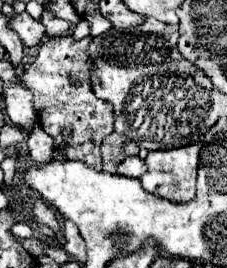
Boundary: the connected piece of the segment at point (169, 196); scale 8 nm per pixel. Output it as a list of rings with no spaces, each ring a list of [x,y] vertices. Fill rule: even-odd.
[[[201,142],[173,148],[173,150],[149,152],[145,158],[147,172],[139,178],[141,186],[145,188],[145,192],[161,196],[165,200],[173,200],[177,204],[191,200],[191,196],[195,194],[195,178],[197,178],[197,170],[199,170],[199,152],[201,152]]]

